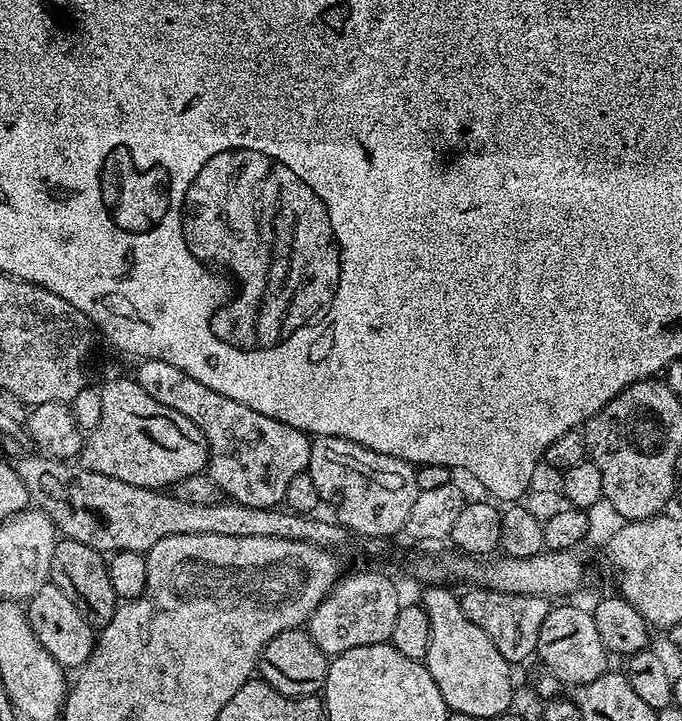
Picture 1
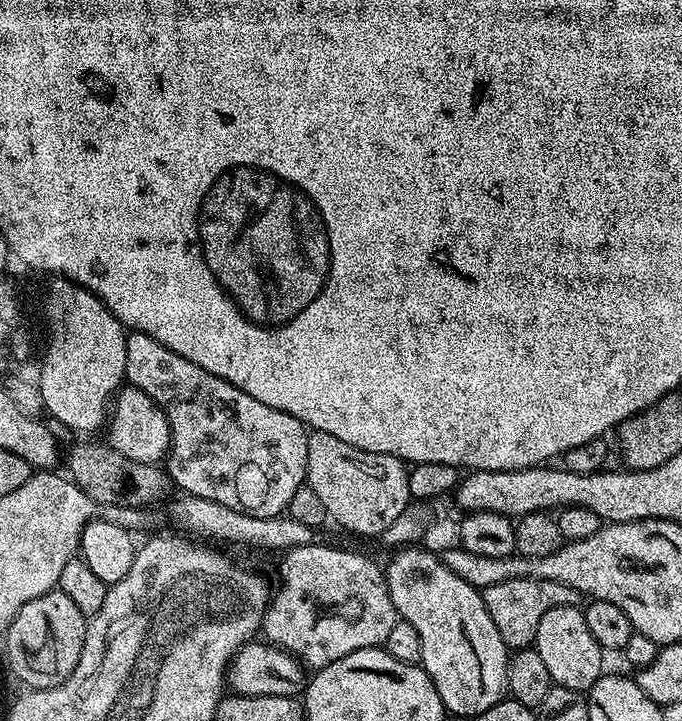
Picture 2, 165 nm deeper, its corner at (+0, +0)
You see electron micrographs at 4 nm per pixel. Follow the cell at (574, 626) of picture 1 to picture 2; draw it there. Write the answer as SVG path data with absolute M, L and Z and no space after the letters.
M554 606L554 610L546 610L546 614L542 614L542 622L538 622L534 647L542 658L542 663L546 665L546 670L550 670L550 678L557 688L587 693L605 671L605 653L598 646L598 642L594 642L579 607Z

